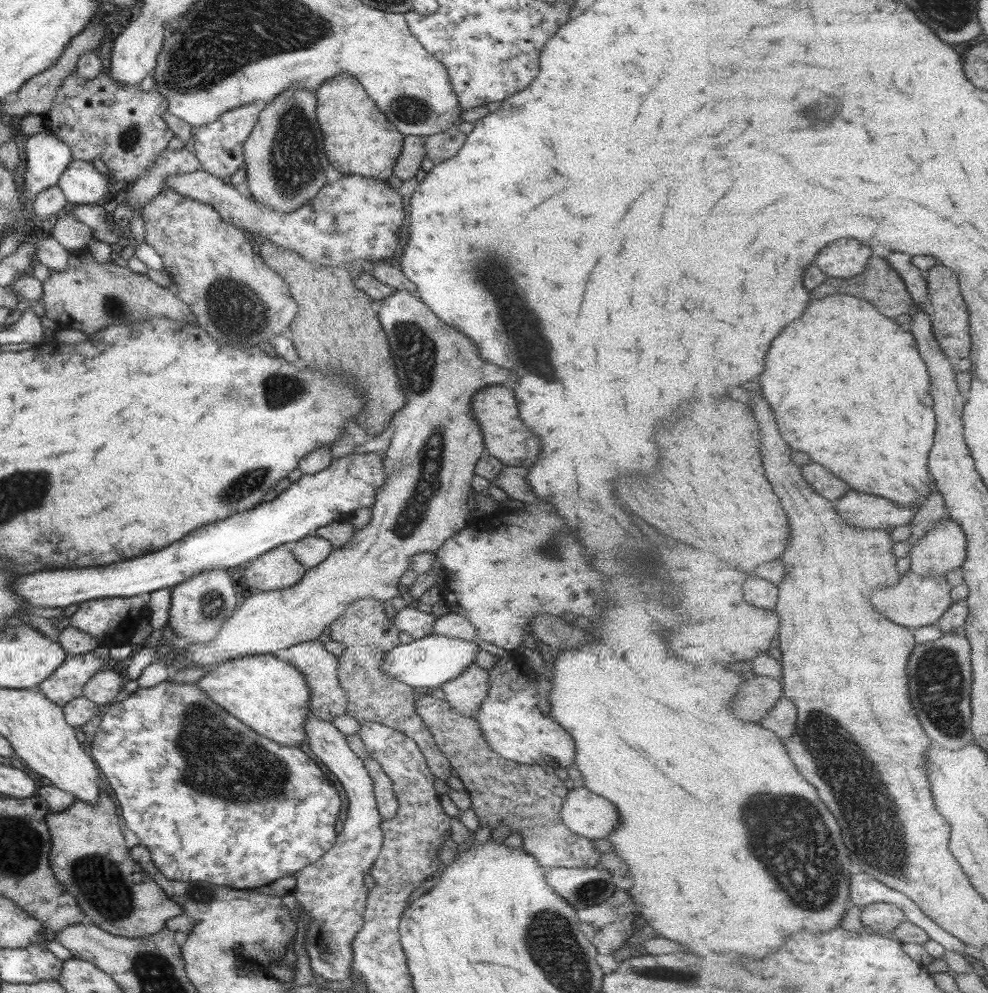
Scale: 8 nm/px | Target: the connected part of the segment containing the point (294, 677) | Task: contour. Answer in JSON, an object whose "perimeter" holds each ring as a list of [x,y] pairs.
{"perimeter":[[[267,654],[232,658],[212,667],[195,685],[253,732],[281,746],[299,747],[305,742],[304,724],[310,710],[310,692],[301,671],[287,661]]]}

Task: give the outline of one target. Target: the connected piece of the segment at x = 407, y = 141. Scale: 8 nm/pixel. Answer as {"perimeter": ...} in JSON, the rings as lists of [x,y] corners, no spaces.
{"perimeter":[[[404,135],[399,156],[392,168],[392,177],[399,181],[414,178],[421,160],[427,157],[423,140],[425,137],[422,136]]]}

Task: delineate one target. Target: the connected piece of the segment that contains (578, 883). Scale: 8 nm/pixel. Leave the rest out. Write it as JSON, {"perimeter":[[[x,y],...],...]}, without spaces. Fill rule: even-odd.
{"perimeter":[[[596,867],[546,869],[545,882],[575,911],[607,901],[616,890],[610,872]]]}

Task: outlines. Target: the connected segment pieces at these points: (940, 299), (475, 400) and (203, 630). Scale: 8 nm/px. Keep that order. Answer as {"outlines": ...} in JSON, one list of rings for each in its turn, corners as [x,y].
{"outlines":[[[[939,262],[926,273],[929,295],[935,308],[935,316],[931,321],[932,328],[936,334],[936,339],[940,342],[940,348],[948,358],[969,359],[972,320],[969,316],[968,306],[965,306],[963,296],[959,292],[957,274],[943,264],[939,264]]],[[[489,385],[478,388],[470,398],[470,416],[473,416],[479,429],[485,454],[495,457],[501,464],[512,467],[531,467],[540,449],[538,438],[521,421],[511,385]]],[[[223,569],[202,572],[170,588],[167,624],[174,634],[174,639],[182,638],[187,644],[209,642],[217,636],[221,625],[237,609],[237,599],[233,584]]]]}

